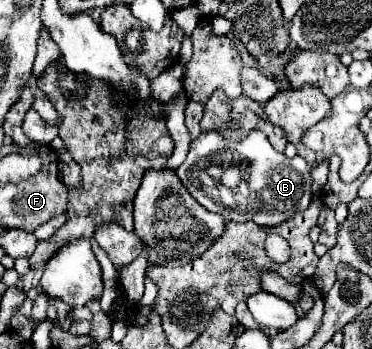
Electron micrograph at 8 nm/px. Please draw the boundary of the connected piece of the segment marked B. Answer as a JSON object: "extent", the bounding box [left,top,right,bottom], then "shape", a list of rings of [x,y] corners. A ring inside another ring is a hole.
{"extent":[177,131,311,227],"shape":[[[215,131],[201,133],[191,141],[189,155],[177,171],[179,181],[199,205],[235,223],[247,223],[253,219],[261,227],[275,227],[291,219],[295,213],[305,211],[311,203],[311,175],[305,159],[289,159],[285,153],[275,151],[261,131],[251,131],[241,143],[227,141]],[[211,149],[229,149],[233,157],[239,155],[239,163],[223,169],[221,177],[213,179],[207,175],[207,157],[211,159]]]}

